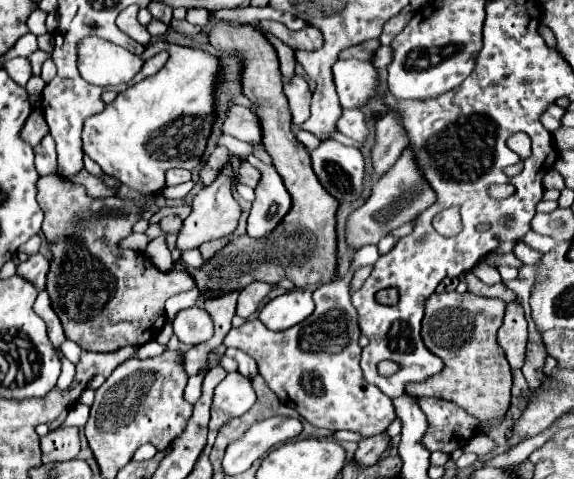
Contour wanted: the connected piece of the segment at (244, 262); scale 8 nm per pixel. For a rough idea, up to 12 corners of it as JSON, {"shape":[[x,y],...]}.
{"shape":[[214,25],[292,197],[260,239],[232,237],[202,267],[206,299],[254,281],[330,283],[338,201],[290,129],[278,55],[252,25]]}

